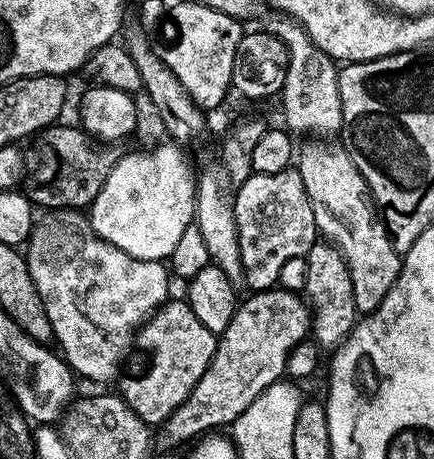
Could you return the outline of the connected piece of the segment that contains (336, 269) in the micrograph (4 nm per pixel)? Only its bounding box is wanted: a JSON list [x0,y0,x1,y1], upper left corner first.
[304,244,359,348]

